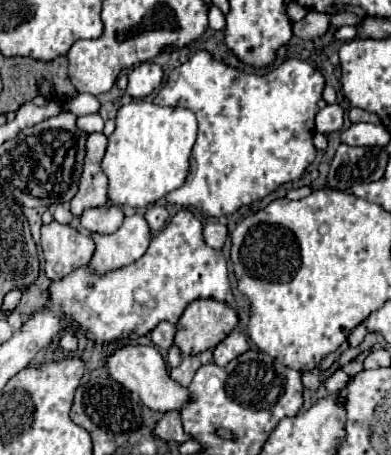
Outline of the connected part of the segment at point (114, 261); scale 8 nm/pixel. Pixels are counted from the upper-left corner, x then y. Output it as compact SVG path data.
M141 214L125 218L123 226L113 234L107 236L93 232L87 234L95 242L95 254L87 264L93 274L107 274L127 264L133 264L145 254L151 242L149 226Z

